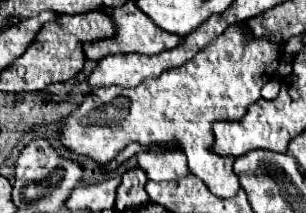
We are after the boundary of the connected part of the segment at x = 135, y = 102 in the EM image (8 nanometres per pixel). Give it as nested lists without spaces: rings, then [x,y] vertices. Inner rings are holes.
[[[247,21],[233,23],[225,29],[223,35],[219,35],[213,43],[209,43],[205,49],[201,49],[189,63],[163,71],[159,79],[145,79],[145,83],[137,87],[99,87],[93,89],[87,99],[65,119],[65,125],[61,129],[63,145],[75,151],[77,155],[87,155],[99,163],[109,163],[117,157],[117,151],[121,147],[127,147],[129,143],[177,143],[185,151],[189,159],[189,171],[203,179],[203,183],[209,187],[211,193],[217,197],[233,197],[239,191],[239,179],[233,173],[233,155],[217,155],[213,151],[213,123],[217,121],[237,121],[245,115],[247,107],[253,105],[257,99],[261,99],[259,91],[261,87],[275,75],[275,69],[281,59],[281,43],[269,43],[269,39],[253,39],[249,35],[249,27],[245,27]]]

